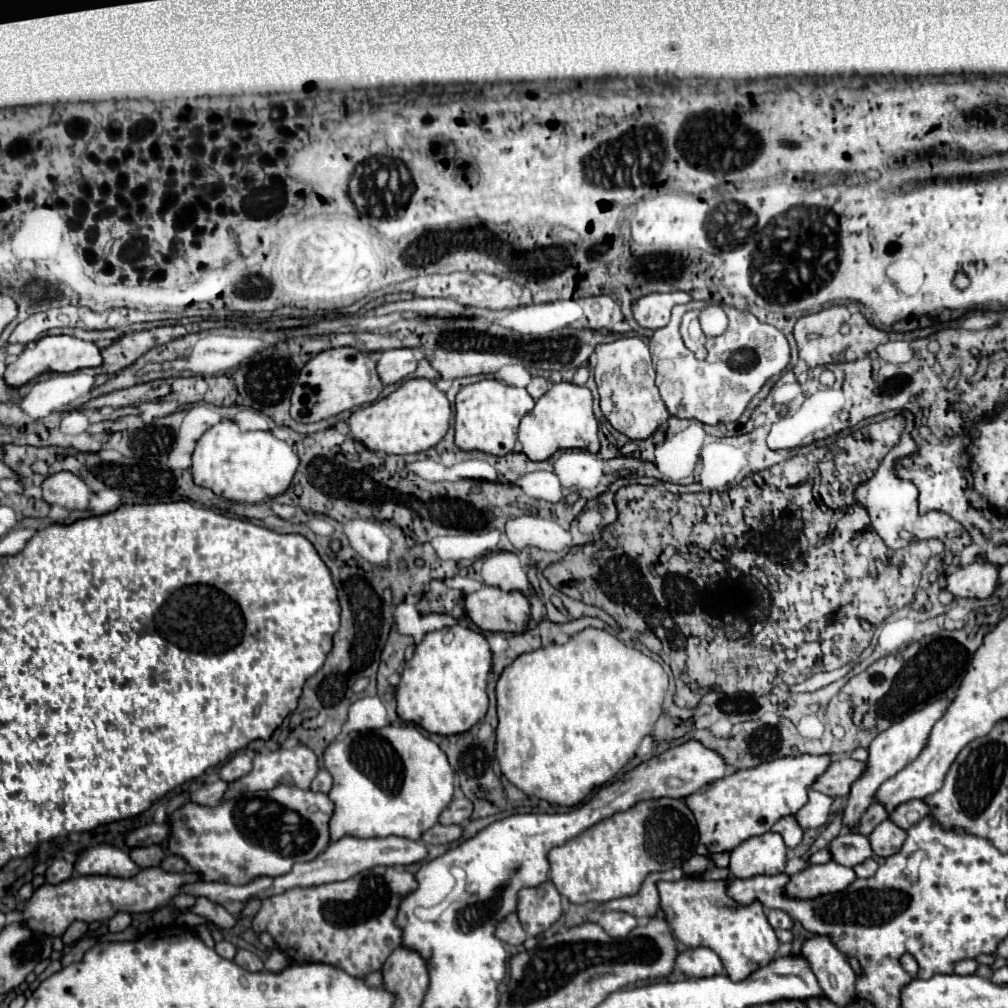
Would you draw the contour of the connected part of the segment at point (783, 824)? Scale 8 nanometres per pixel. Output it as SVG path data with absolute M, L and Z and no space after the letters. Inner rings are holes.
M786 816L784 820L778 820L772 826L772 832L778 832L784 838L784 842L786 842L788 848L798 846L800 840L802 840L802 828L798 826L798 822L792 816Z

